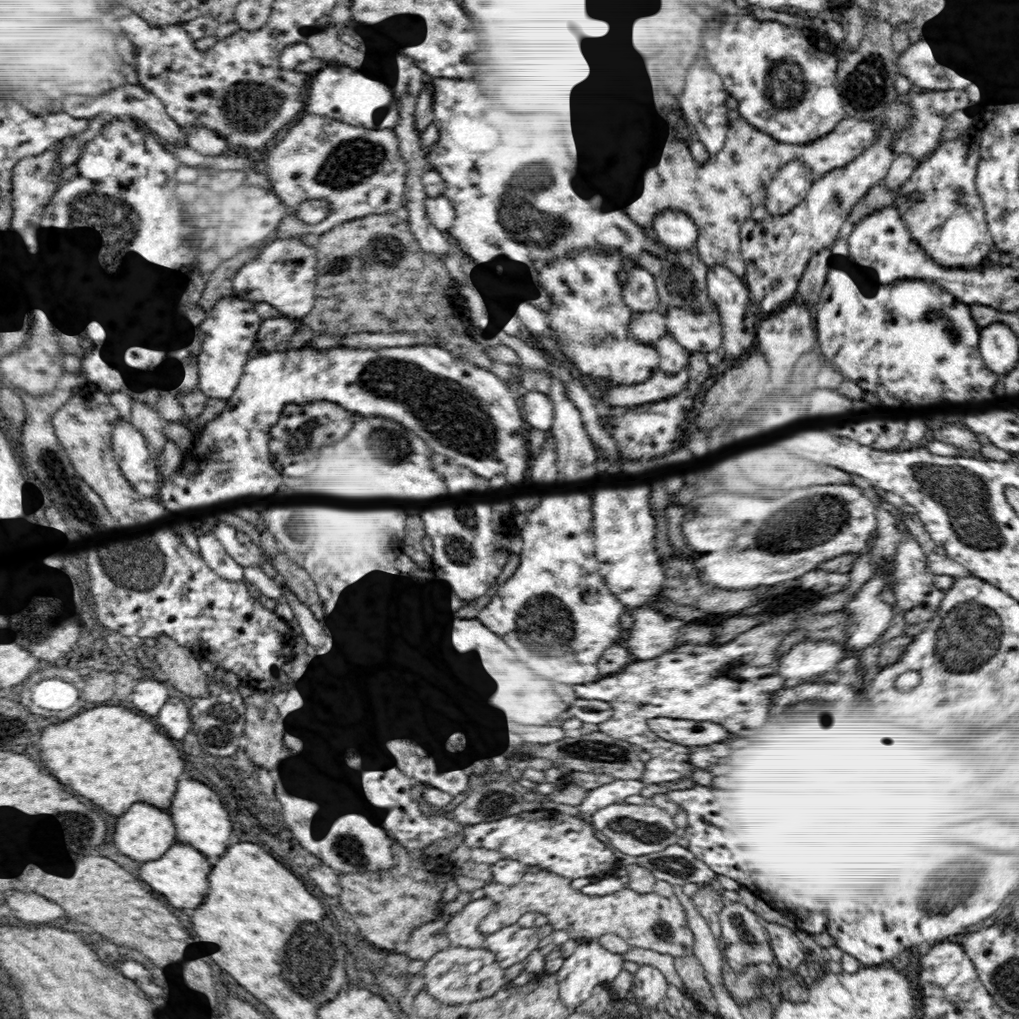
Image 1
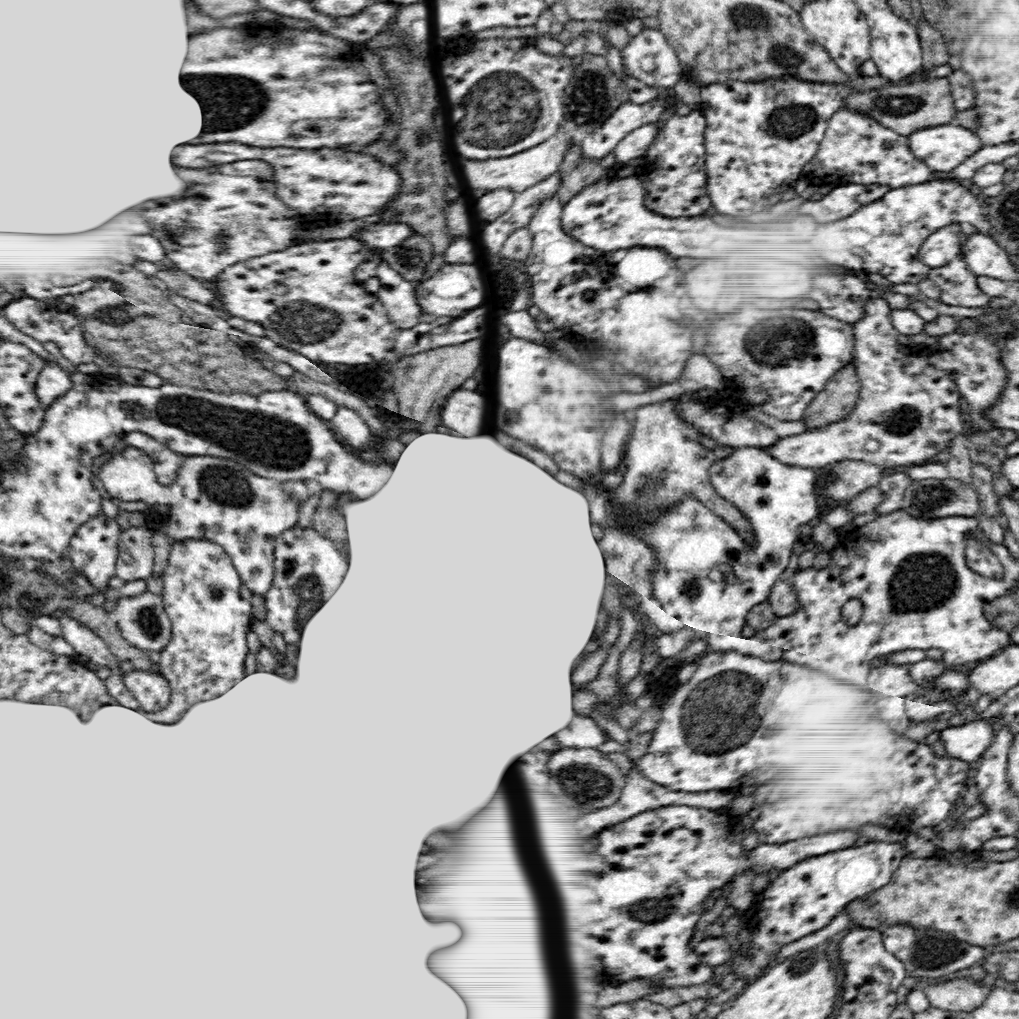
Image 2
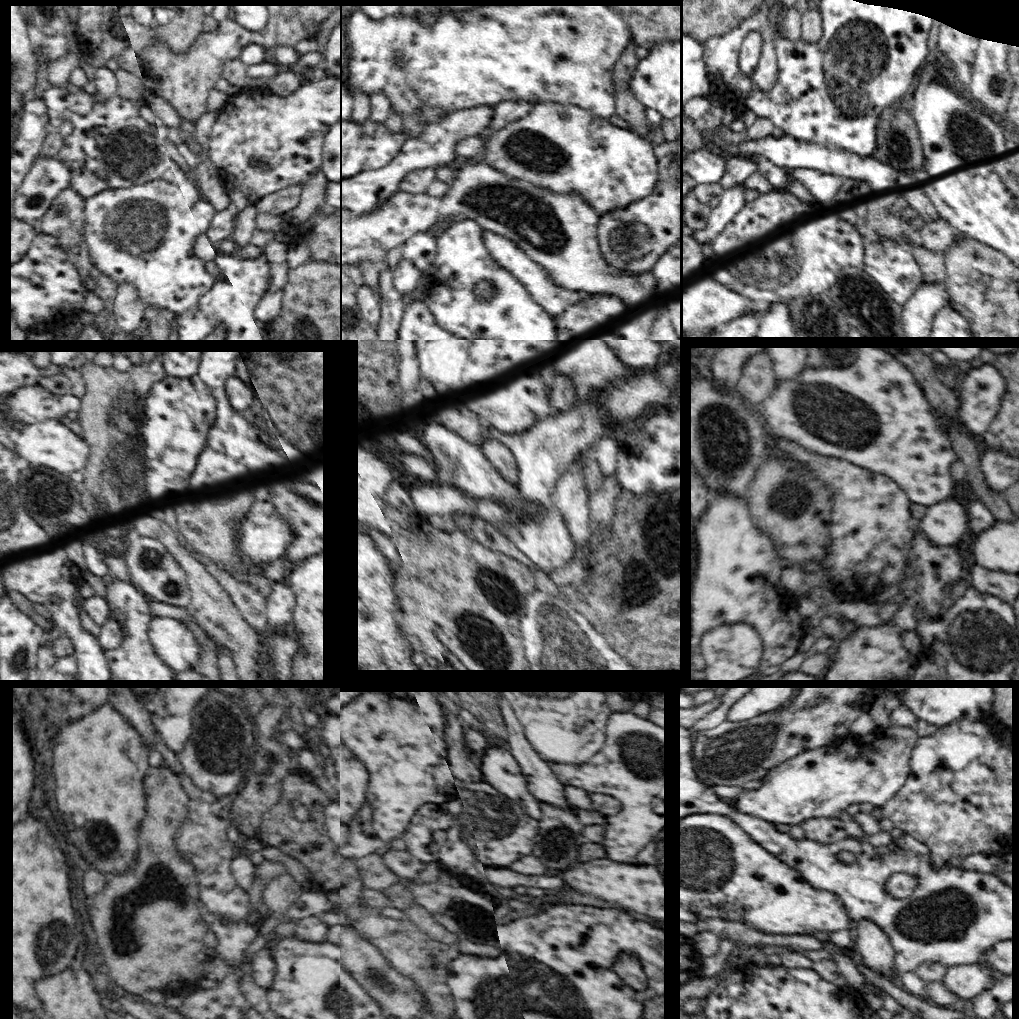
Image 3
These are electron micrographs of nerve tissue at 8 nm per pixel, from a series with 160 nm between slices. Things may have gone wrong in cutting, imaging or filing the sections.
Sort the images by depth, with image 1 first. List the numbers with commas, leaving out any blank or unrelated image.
1, 2, 3

